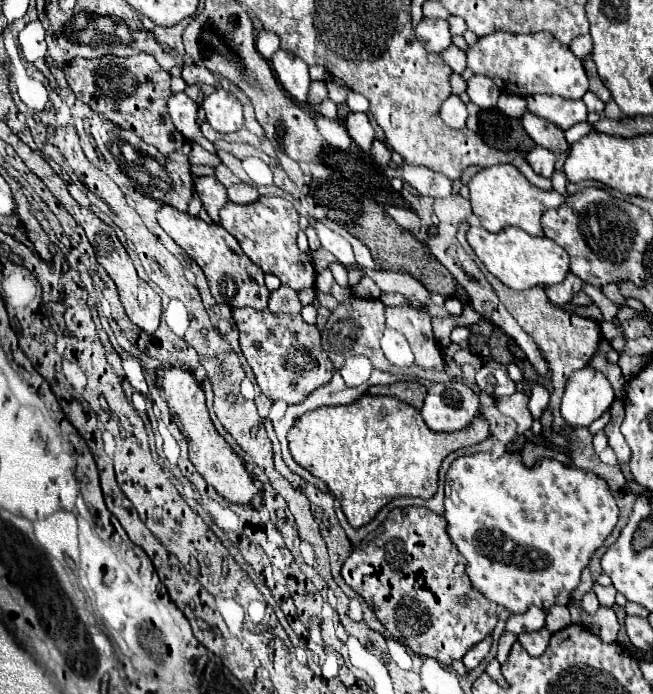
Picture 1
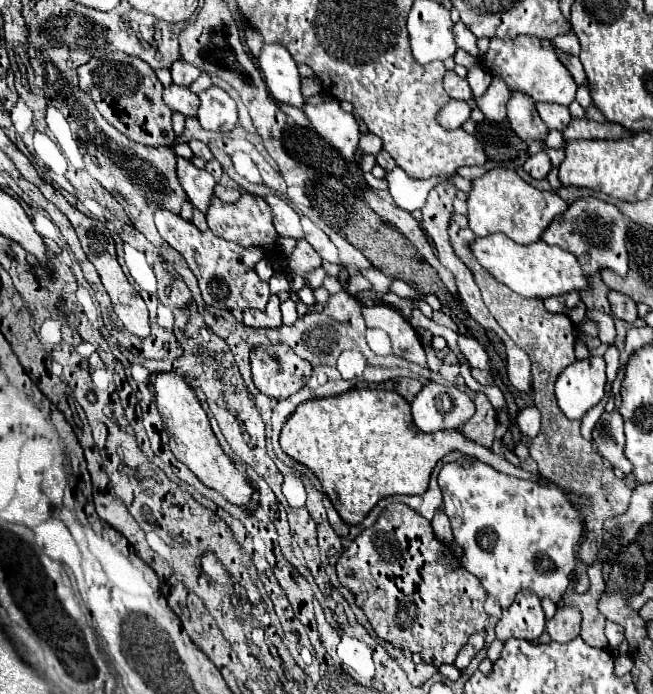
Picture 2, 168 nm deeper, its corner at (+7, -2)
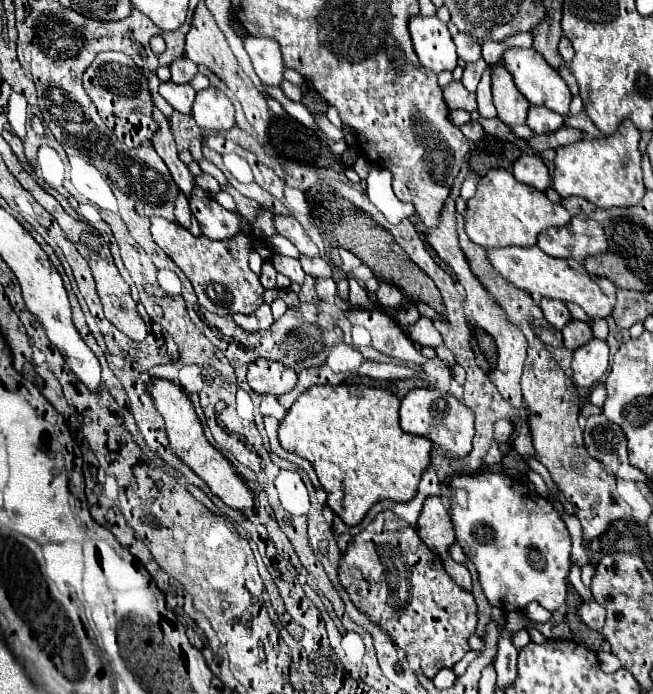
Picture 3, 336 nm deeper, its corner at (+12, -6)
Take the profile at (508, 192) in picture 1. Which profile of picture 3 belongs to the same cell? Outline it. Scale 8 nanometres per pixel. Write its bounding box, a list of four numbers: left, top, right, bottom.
[466,168,572,248]

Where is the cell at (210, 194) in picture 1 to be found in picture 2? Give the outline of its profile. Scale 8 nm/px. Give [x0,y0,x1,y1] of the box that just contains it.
[177,158,217,212]

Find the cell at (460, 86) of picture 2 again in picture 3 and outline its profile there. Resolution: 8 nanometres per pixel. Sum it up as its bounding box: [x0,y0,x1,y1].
[444,80,476,112]

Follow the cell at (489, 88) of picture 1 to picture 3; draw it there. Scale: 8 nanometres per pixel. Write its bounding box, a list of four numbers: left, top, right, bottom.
[462,58,488,92]

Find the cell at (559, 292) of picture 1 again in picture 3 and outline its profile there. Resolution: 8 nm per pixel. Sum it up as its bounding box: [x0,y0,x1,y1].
[540,298,570,330]

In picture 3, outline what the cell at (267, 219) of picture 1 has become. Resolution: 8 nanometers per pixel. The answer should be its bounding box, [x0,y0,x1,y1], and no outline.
[188,186,240,240]

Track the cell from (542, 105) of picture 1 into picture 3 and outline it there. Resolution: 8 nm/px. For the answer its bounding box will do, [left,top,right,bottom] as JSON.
[526,106,564,134]

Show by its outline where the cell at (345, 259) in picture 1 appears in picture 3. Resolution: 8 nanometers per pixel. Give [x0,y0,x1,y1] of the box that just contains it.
[274,214,328,259]

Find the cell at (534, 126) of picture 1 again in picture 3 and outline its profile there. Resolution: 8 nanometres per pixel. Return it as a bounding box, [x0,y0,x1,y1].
[492,62,530,126]

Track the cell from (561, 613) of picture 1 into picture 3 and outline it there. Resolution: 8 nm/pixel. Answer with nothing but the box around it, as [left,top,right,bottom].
[526,602,552,622]

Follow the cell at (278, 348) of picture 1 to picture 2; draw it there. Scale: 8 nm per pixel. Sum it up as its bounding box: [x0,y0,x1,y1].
[251,344,313,400]

